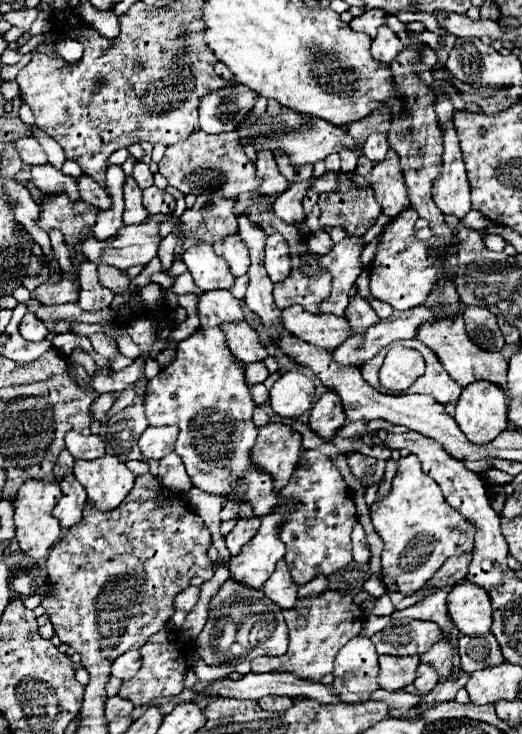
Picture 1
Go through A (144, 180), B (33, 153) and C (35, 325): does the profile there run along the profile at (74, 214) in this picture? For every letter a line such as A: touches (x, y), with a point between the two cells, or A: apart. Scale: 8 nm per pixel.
A: apart
B: apart
C: apart

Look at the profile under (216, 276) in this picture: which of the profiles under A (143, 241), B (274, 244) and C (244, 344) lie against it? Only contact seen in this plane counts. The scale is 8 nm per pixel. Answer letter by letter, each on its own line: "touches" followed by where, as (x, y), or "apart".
A: apart
B: apart
C: apart

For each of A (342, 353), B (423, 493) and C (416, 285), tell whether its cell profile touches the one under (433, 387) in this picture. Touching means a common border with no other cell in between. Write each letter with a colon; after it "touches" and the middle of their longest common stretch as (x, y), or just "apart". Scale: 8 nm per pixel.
A: touches (404, 339)
B: apart
C: apart

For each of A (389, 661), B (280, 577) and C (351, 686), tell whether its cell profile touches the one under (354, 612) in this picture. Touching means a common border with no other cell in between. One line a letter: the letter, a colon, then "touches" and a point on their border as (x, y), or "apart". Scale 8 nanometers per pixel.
A: apart
B: touches (292, 607)
C: touches (336, 655)

